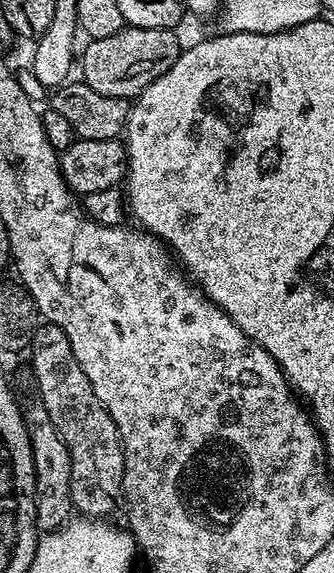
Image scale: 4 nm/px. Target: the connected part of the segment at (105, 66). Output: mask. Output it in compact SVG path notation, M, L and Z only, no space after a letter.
M123 27L117 34L109 34L109 38L88 39L87 49L82 49L81 64L83 60L82 83L88 84L97 94L106 96L122 96L124 98L134 98L143 92L147 84L152 84L173 62L179 57L181 43L175 37L176 33L169 28L161 30L141 30L140 28Z

